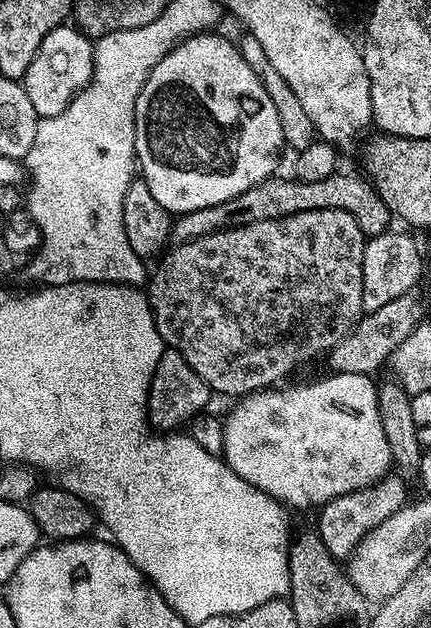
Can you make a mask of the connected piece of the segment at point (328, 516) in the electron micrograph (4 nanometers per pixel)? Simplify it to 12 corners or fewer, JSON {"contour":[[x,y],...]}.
{"contour":[[395,476],[319,507],[318,533],[337,560],[352,557],[410,495]]}

